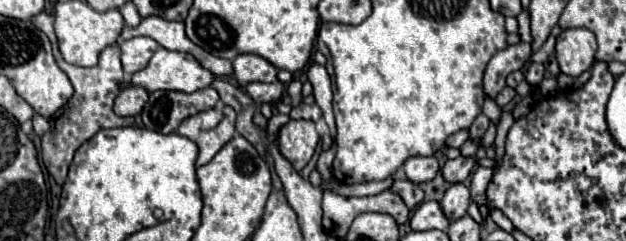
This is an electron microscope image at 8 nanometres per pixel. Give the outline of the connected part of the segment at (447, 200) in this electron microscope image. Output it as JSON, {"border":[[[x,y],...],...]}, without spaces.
{"border":[[[452,184],[446,192],[444,192],[444,198],[440,200],[442,204],[442,210],[444,214],[450,218],[450,222],[462,218],[468,210],[472,202],[472,196],[470,196],[470,190],[464,186],[464,184]]]}

